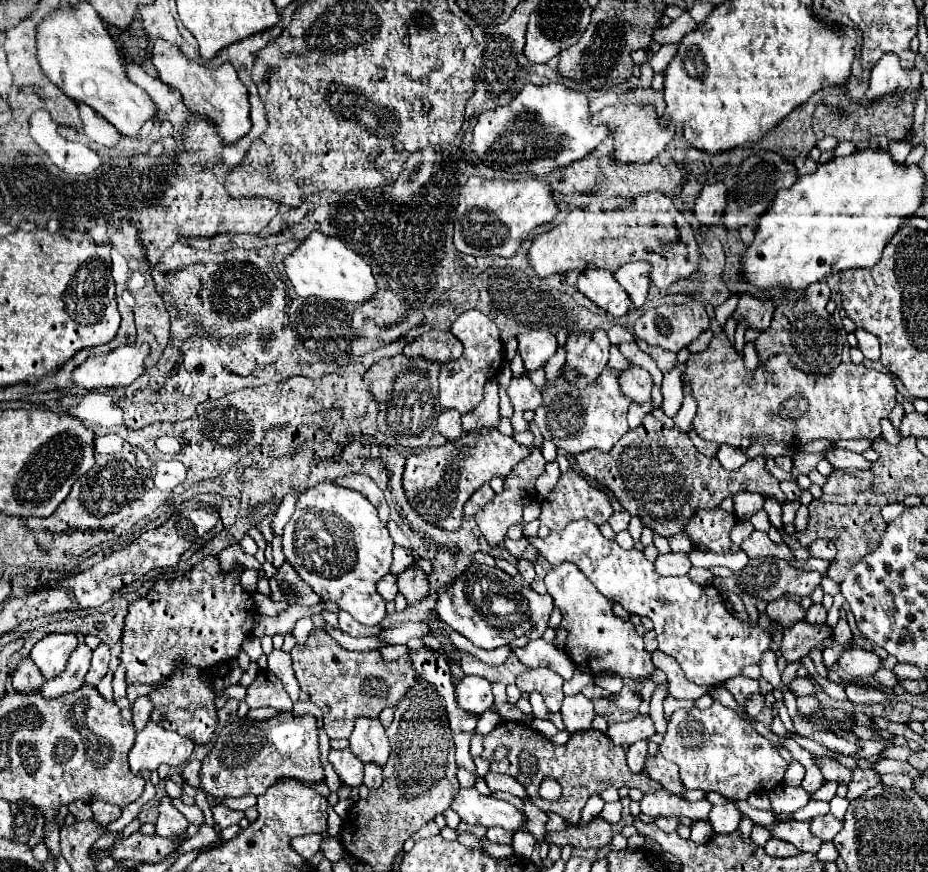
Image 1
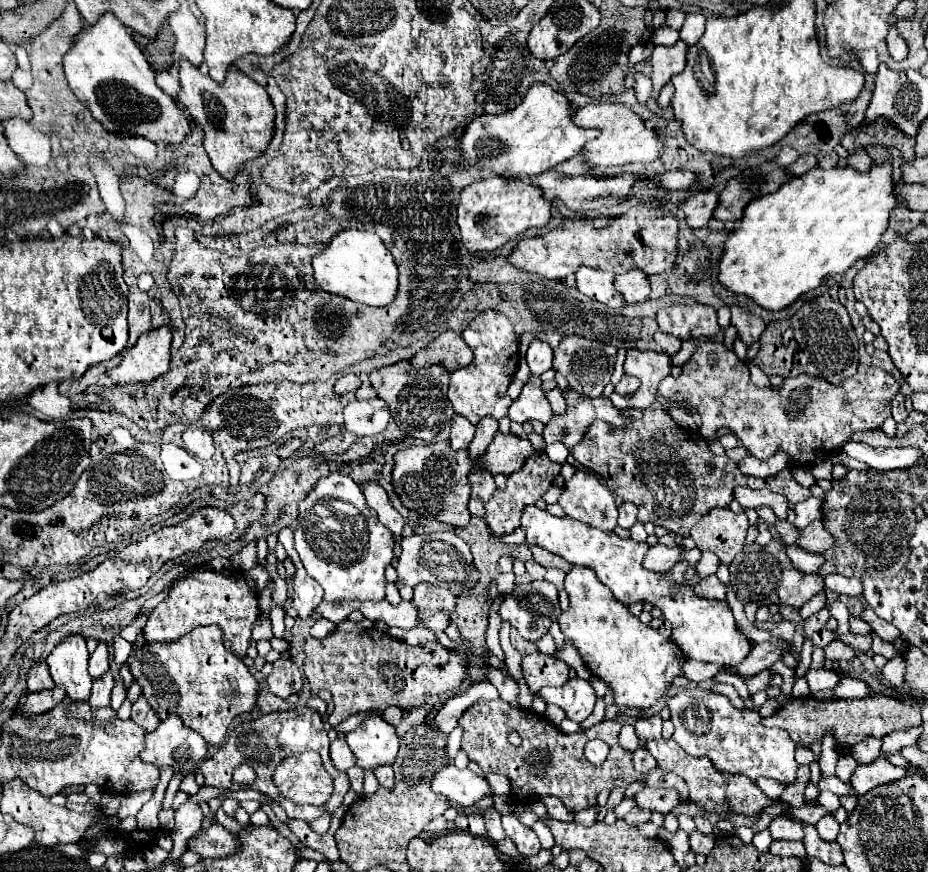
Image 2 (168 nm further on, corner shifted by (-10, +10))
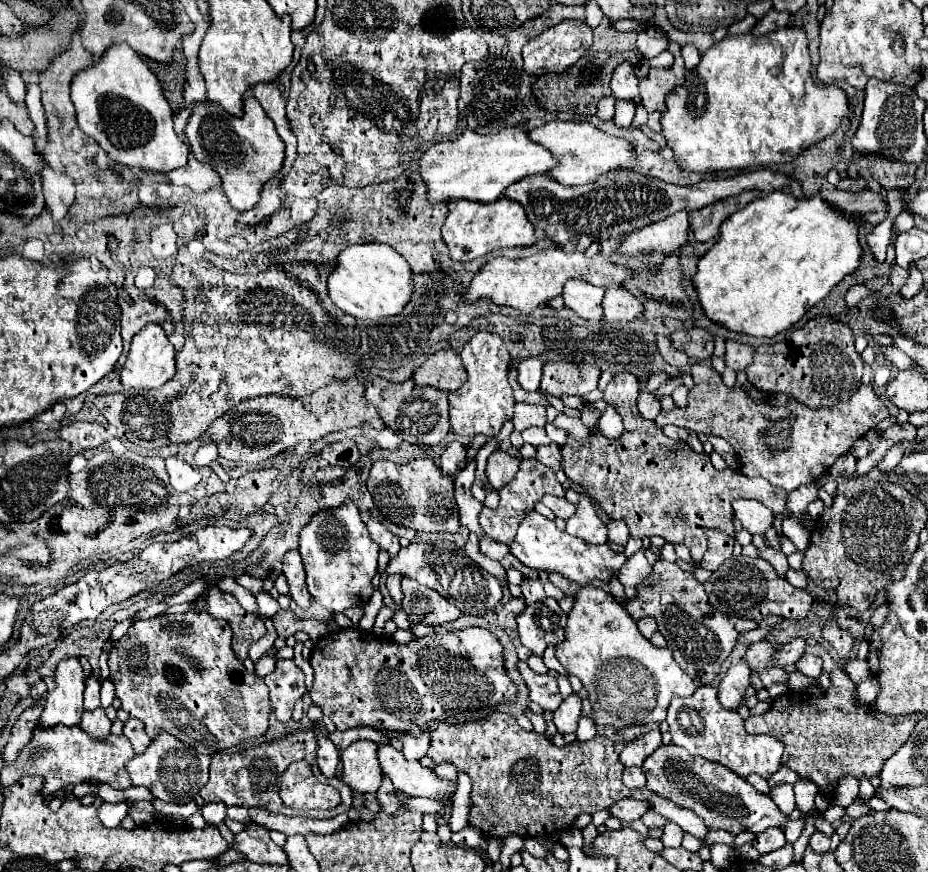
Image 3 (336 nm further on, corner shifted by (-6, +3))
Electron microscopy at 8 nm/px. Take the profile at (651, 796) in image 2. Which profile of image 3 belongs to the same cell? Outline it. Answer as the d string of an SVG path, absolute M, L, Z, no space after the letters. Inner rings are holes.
M624 798L620 802L616 802L610 808L610 814L616 816L622 822L634 822L638 818L642 818L646 812L650 812L652 806L644 800L634 800L634 798Z

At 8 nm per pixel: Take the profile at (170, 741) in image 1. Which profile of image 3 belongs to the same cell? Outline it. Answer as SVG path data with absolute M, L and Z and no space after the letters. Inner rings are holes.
M162 732L152 740L146 752L126 762L126 772L130 774L134 786L150 788L150 792L160 800L184 804L194 800L200 788L208 782L208 766L210 766L210 756L198 754L194 748L188 748L184 742L176 740L172 734Z

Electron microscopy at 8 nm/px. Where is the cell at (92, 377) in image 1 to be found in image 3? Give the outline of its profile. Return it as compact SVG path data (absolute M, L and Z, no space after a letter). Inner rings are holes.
M148 324L144 326L130 344L130 352L126 358L124 368L120 370L120 384L124 388L136 388L136 390L150 390L150 388L160 388L164 382L168 382L174 376L174 348L170 340L166 338L162 326L158 324Z

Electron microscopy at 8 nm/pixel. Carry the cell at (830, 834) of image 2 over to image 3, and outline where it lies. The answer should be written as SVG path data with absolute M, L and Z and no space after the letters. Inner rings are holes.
M814 832L810 838L810 848L814 852L828 852L830 850L830 836L826 836L824 832Z

